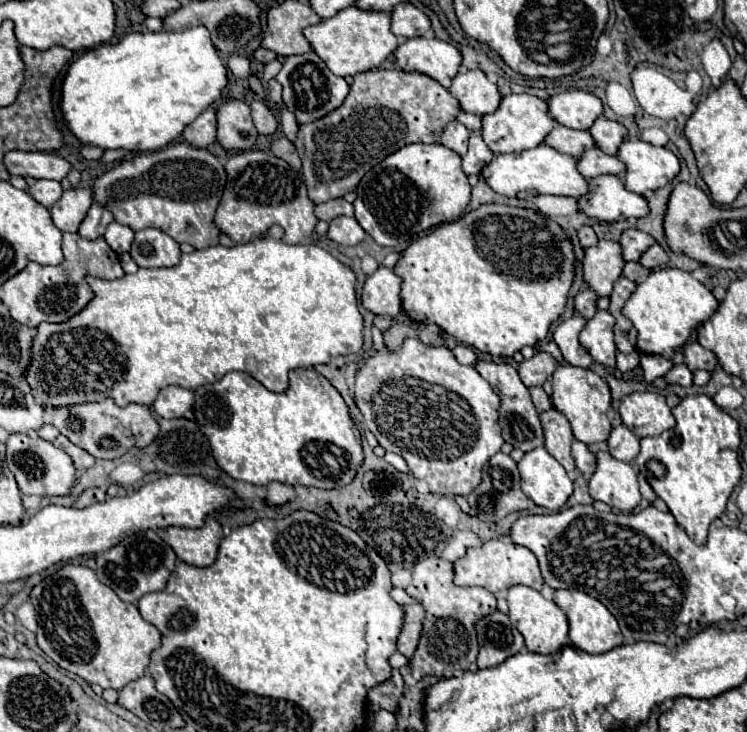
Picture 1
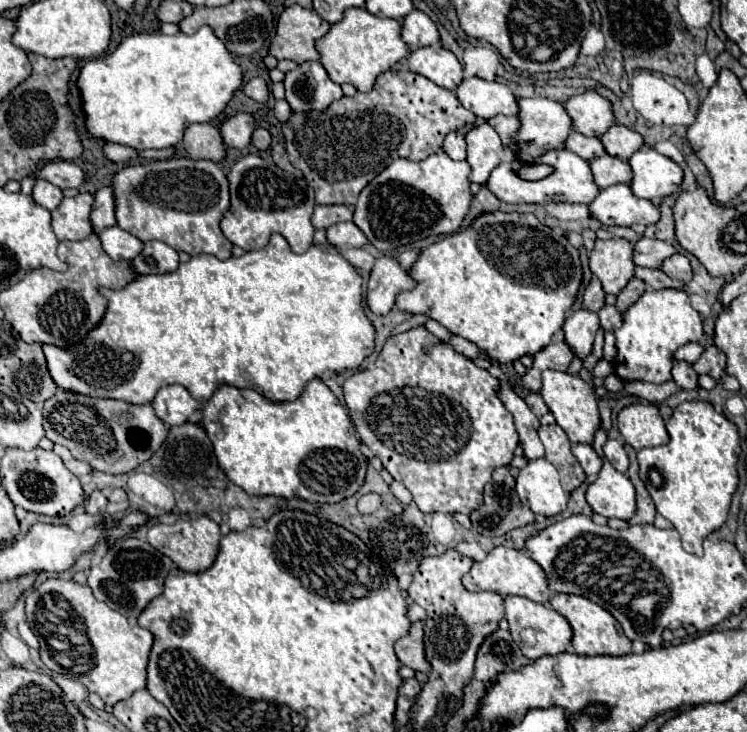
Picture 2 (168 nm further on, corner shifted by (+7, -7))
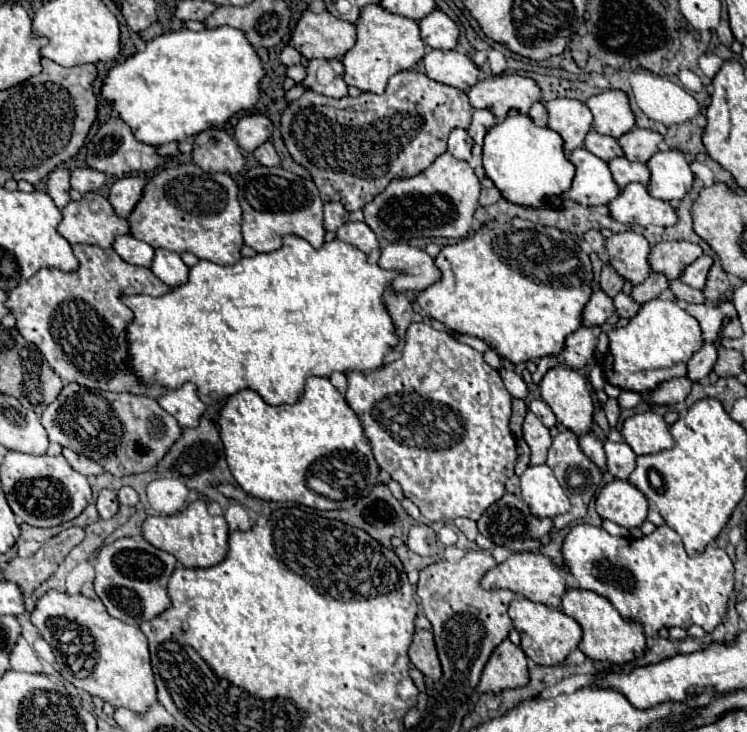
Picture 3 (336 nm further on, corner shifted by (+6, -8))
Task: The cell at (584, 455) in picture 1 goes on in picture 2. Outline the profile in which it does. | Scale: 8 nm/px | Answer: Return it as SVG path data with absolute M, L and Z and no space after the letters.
M574 444L572 454L580 462L580 466L582 466L582 470L584 470L584 474L588 478L592 478L592 476L596 476L600 472L602 460L600 460L600 456L596 454L596 450L590 444Z

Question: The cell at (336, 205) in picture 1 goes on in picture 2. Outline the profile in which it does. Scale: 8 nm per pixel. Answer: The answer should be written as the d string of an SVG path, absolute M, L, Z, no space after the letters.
M314 206L312 224L314 228L330 228L336 222L352 220L352 210L348 206Z

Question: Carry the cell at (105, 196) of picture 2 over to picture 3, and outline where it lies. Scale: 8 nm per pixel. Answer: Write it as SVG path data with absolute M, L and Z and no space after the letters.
M123 177L111 185L109 201L115 207L117 215L127 217L135 209L137 201L143 195L145 183L147 183L145 177Z

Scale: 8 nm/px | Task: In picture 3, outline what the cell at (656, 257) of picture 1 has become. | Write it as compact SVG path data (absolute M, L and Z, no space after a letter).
M709 255L699 257L695 263L691 263L685 269L685 273L681 275L681 281L685 281L689 287L705 289L705 281L707 281L707 275L709 275L711 265L713 265L713 257L709 257Z

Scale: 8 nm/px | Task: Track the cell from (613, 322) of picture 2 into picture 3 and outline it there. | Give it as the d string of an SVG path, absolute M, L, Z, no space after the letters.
M621 291L621 293L617 293L617 297L615 297L615 311L617 311L621 317L631 319L631 317L637 315L639 305L631 299L631 295L627 295L627 293Z

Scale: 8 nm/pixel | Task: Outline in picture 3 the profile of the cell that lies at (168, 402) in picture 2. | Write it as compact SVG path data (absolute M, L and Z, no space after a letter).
M185 383L179 389L169 391L159 399L159 405L173 415L181 427L197 427L199 417L205 411L205 403L197 395L197 387L193 383Z

